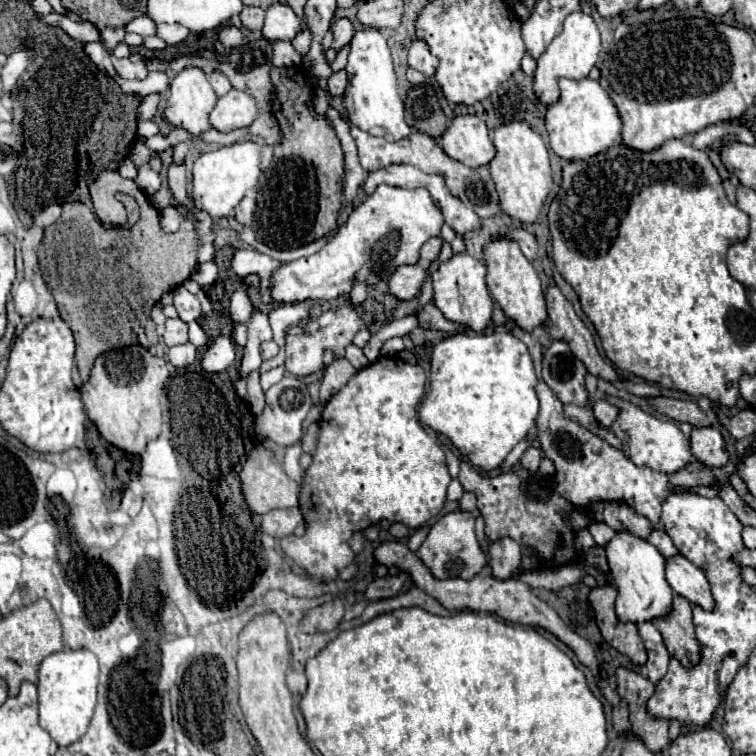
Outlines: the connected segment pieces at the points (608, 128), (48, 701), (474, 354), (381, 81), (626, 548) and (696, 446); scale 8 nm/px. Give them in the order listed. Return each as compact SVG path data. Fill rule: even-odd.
M560 80L560 100L546 112L546 130L550 136L550 148L564 160L580 160L616 146L622 134L622 118L614 106L610 94L600 86L600 82L582 80Z
M64 648L46 656L38 670L38 710L40 726L48 730L58 746L68 746L80 740L90 724L96 706L96 686L98 686L98 658L86 650Z
M508 330L494 334L454 334L434 346L430 390L420 404L420 420L444 434L476 468L490 472L536 426L536 372L522 340Z
M376 28L358 30L350 42L350 56L348 56L348 80L350 88L344 92L344 116L362 130L370 132L372 136L380 136L388 142L396 142L406 138L412 128L404 122L404 104L398 94L398 82L392 66L390 48L386 38Z
M616 532L616 536L606 544L606 558L612 576L604 582L618 586L616 614L620 620L638 624L668 614L674 592L664 578L664 556L648 540L630 532Z
M712 426L692 430L690 450L692 450L696 460L700 460L702 464L706 464L710 468L720 468L728 462L728 452L726 452L726 446L724 446L724 438Z

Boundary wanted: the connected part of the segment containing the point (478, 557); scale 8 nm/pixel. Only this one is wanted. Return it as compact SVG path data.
M448 512L444 514L428 532L424 544L416 552L420 560L436 574L436 578L472 578L486 566L486 556L474 534L474 516L470 512Z

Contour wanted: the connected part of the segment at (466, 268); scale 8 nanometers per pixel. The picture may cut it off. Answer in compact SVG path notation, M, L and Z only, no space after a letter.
M454 254L448 262L440 264L432 272L434 304L442 310L442 314L448 320L466 324L474 332L482 332L492 322L492 310L494 310L494 300L488 294L484 276L486 276L484 262L480 262L468 254Z

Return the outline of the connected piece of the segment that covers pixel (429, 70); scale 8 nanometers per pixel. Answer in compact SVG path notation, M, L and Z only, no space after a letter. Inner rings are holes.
M414 40L408 50L408 64L410 64L410 68L432 76L438 68L438 58L430 54L428 44L424 40Z

